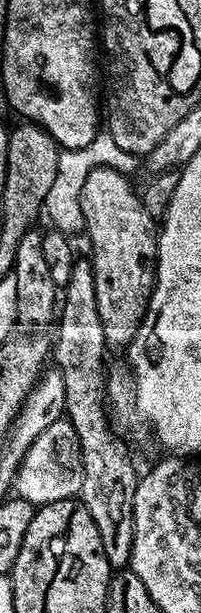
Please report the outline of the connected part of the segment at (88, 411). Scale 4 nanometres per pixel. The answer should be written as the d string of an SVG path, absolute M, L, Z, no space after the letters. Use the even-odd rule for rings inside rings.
M76 258L71 278L63 289L59 309L59 335L55 337L53 359L63 375L65 415L79 435L84 477L79 499L91 512L103 540L104 554L110 568L121 570L128 566L131 543L134 541L134 497L139 480L123 440L119 439L109 423L107 404L107 377L103 375L105 351L109 349L103 323L95 300L93 264L88 259Z

